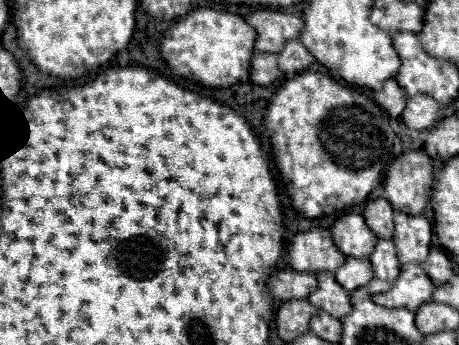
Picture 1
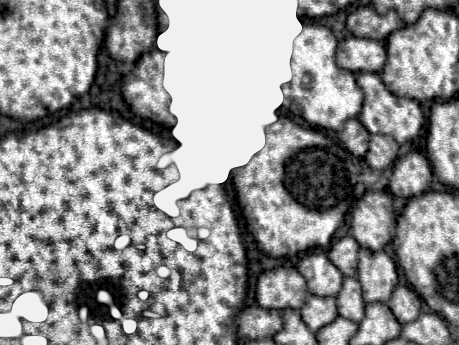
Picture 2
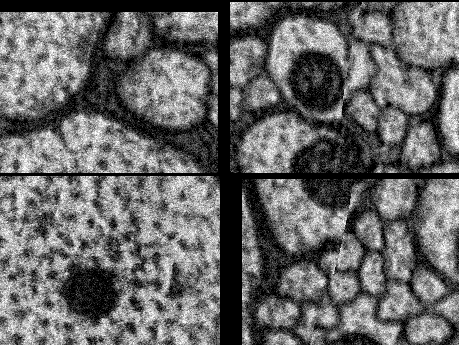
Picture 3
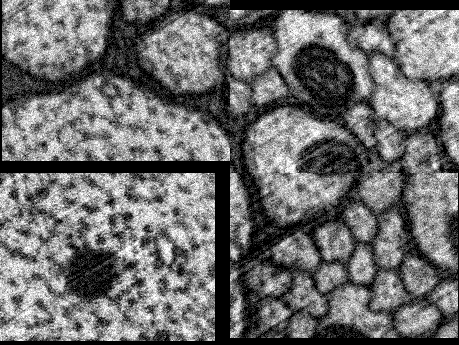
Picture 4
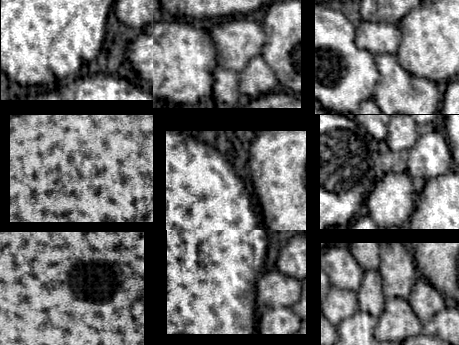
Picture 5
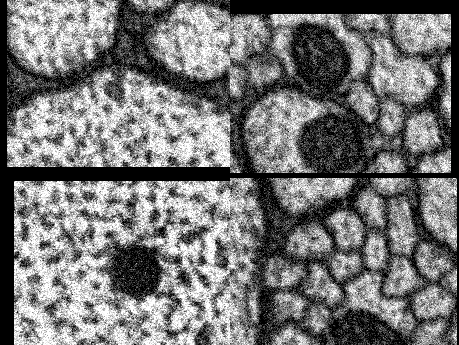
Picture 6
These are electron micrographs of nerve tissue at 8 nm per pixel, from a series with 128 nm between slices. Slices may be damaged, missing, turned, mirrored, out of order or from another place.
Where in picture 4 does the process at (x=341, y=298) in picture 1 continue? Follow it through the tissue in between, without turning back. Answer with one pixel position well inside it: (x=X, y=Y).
(x=303, y=296)

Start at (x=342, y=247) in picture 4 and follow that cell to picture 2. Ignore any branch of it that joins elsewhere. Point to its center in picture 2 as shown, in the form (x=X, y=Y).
(x=323, y=279)

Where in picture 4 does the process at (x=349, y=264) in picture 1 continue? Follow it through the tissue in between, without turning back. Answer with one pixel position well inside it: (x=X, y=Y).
(x=329, y=276)

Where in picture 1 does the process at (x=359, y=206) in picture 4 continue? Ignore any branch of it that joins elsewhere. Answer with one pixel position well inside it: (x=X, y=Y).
(x=379, y=214)

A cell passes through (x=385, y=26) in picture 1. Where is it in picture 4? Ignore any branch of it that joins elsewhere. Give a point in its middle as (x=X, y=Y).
(x=374, y=37)

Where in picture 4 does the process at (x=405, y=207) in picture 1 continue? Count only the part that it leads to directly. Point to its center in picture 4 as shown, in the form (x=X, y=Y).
(x=381, y=187)

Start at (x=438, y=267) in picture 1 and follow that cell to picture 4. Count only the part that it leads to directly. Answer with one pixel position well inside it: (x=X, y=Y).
(x=418, y=275)

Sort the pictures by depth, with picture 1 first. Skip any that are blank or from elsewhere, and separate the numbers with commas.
1, 2, 5, 3, 6, 4

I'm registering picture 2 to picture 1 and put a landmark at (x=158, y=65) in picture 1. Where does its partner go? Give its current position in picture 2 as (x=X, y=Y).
(x=118, y=109)

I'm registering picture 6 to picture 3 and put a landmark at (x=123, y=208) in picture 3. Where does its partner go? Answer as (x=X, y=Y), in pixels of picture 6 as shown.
(x=162, y=185)

